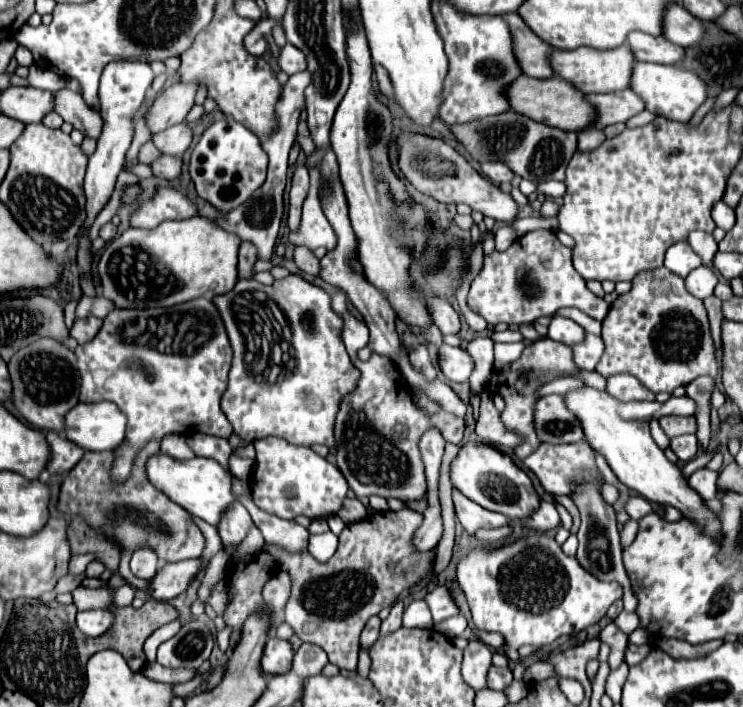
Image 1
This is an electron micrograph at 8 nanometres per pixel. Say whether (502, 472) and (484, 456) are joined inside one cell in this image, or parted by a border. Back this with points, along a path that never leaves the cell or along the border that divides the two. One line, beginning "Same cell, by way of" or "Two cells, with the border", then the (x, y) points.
Same cell, by way of (494, 463)

